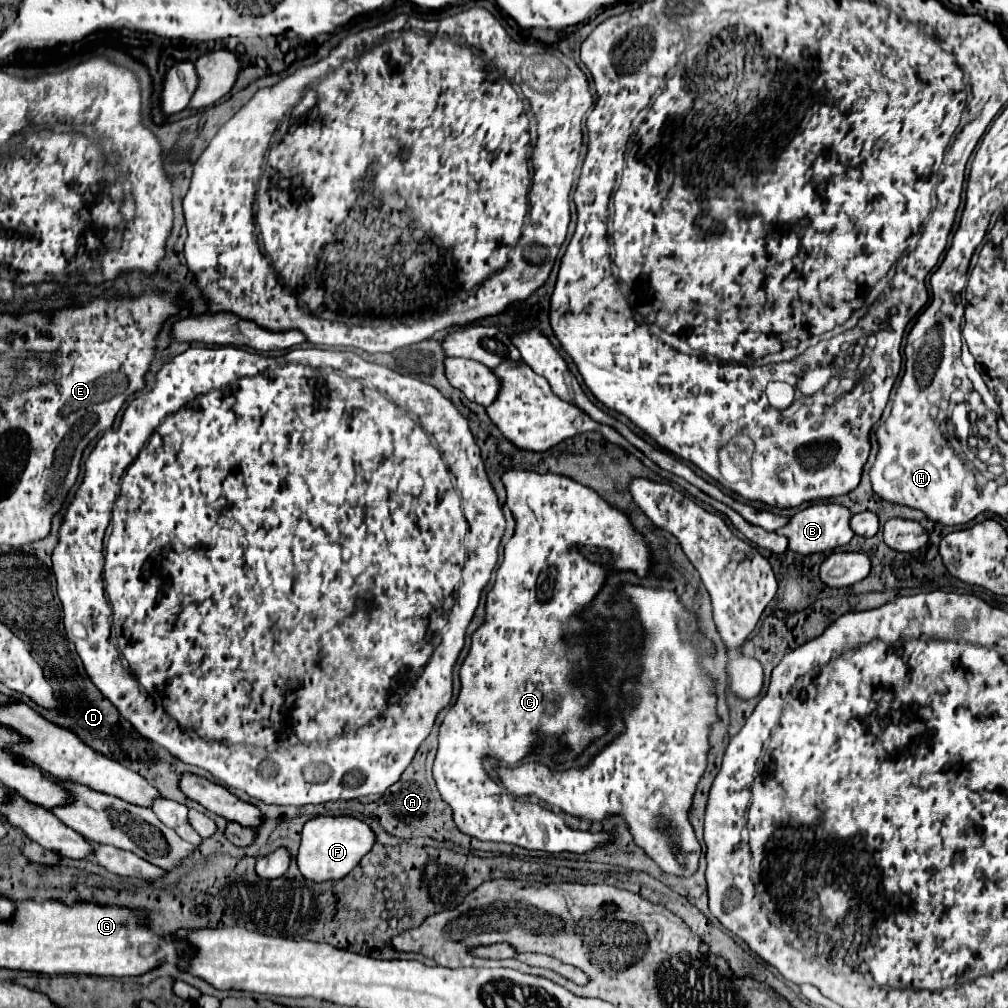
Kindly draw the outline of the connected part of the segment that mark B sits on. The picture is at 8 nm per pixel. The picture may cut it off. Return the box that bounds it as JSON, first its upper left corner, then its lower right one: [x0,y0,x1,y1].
[778,504,854,554]

